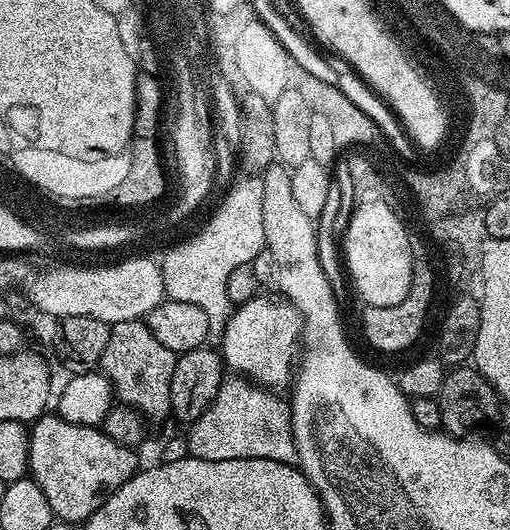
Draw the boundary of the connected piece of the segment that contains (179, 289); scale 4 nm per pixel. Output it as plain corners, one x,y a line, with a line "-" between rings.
243,177
240,180
240,183
235,181
230,184
231,192
220,201
219,208
211,215
211,220
192,239
169,248
163,259
161,258
166,298
197,305
197,309
202,309
205,317
209,317
211,333
222,332
233,310
229,293
221,290
221,284
229,281
229,273
233,273
236,264
229,261
219,275
219,239
223,243
230,239
239,239
240,245
251,255
261,253
267,246
265,221
261,221
263,180
259,177

